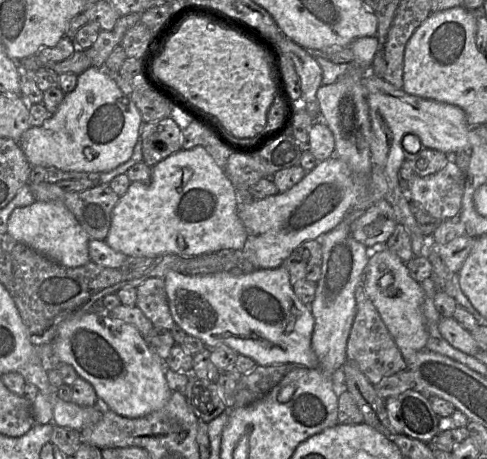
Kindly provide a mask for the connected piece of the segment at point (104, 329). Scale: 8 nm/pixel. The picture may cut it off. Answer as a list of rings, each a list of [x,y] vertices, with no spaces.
[[[86,311],[62,320],[51,342],[55,366],[66,363],[94,388],[99,403],[126,418],[140,418],[165,406],[171,397],[164,360],[150,350],[132,325]]]

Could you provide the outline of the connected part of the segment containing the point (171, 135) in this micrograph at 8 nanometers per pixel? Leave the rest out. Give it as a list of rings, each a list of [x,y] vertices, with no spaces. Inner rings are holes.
[[[171,117],[143,124],[140,135],[143,162],[153,167],[181,150],[181,132]]]

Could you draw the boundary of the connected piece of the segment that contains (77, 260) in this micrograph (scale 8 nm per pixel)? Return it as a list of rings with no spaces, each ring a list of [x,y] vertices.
[[[35,201],[29,206],[14,209],[7,222],[7,234],[61,266],[76,268],[90,261],[90,238],[61,202]]]

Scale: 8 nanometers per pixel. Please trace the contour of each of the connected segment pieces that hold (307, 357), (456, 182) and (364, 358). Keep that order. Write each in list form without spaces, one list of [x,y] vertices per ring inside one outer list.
[[[282,265],[274,269],[255,269],[244,275],[233,275],[229,271],[203,275],[169,271],[163,280],[175,324],[187,335],[200,339],[208,349],[225,345],[259,366],[296,364],[309,369],[318,367],[317,356],[311,348],[313,315],[309,306],[302,303],[293,292],[289,274]]]
[[[450,160],[435,174],[413,176],[408,183],[411,202],[418,204],[430,216],[446,220],[457,216],[461,210],[465,173]]]
[[[362,284],[355,289],[355,302],[356,314],[346,344],[346,359],[353,362],[375,385],[382,378],[406,370],[408,366]]]

